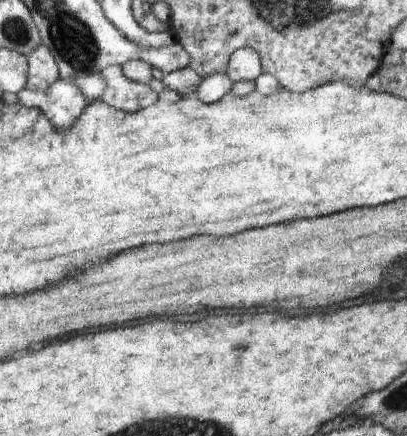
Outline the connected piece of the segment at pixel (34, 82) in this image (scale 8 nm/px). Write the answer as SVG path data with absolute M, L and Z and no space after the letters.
M43 43L39 44L28 56L28 76L25 89L47 90L53 82L59 80L59 77L53 54Z

